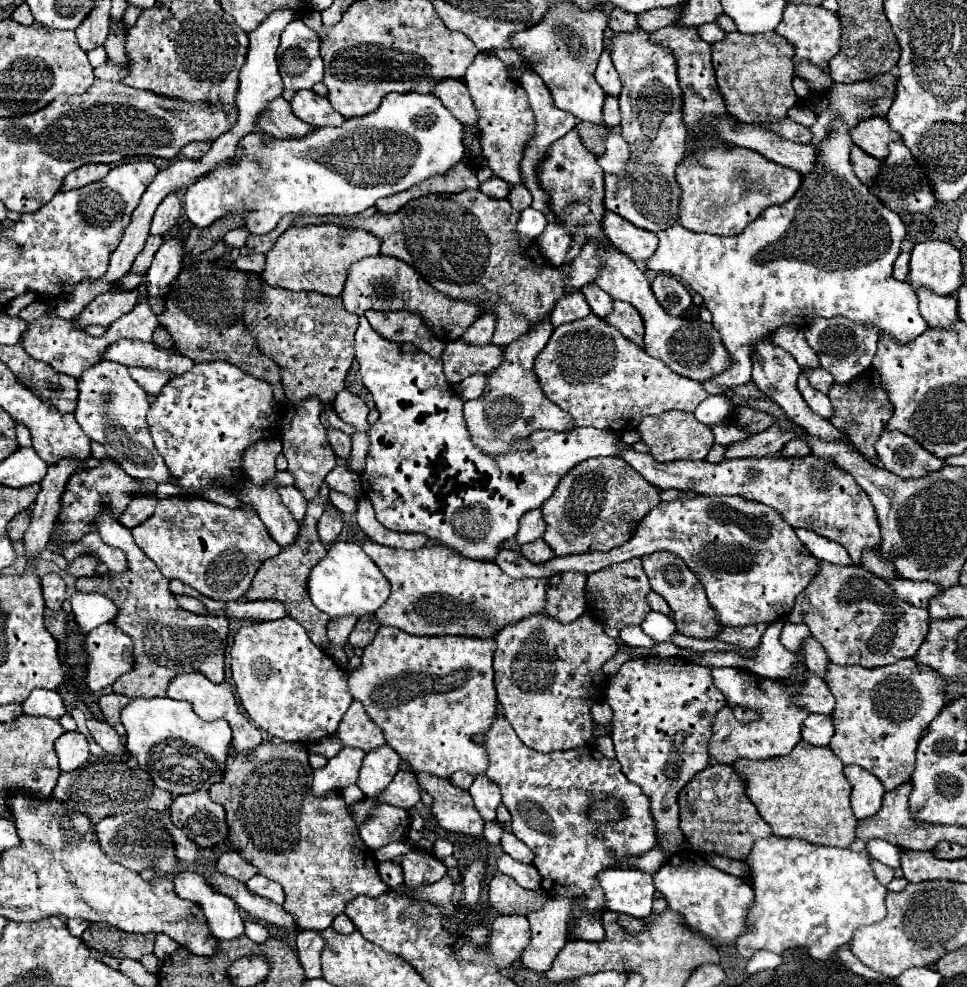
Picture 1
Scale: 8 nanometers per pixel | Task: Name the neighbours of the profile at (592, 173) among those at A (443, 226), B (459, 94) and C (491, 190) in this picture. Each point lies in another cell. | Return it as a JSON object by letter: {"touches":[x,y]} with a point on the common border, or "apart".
{"A":{"touches":[595,239]},"B":"apart","C":"apart"}

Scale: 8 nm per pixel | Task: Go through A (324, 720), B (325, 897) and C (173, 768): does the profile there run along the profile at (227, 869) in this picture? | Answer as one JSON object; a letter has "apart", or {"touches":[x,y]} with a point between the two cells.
{"A":"apart","B":{"touches":[245,859]},"C":"apart"}

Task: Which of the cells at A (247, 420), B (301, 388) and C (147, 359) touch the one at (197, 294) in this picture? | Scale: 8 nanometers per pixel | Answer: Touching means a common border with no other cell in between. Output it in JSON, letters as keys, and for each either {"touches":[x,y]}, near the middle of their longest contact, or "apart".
{"A":{"touches":[247,373]},"B":{"touches":[257,348]},"C":{"touches":[186,356]}}

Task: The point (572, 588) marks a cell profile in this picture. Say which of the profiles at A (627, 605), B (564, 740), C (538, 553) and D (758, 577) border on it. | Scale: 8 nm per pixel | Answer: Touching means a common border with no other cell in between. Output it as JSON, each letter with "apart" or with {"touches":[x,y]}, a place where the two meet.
{"A":{"touches":[584,593]},"B":{"touches":[560,621]},"C":"apart","D":{"touches":[568,571]}}

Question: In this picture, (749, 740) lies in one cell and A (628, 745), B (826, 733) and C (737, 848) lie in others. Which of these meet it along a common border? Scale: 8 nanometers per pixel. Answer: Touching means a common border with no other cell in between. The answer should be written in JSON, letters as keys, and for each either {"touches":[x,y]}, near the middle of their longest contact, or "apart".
{"A":{"touches":[716,711]},"B":{"touches":[801,725]},"C":{"touches":[720,761]}}

